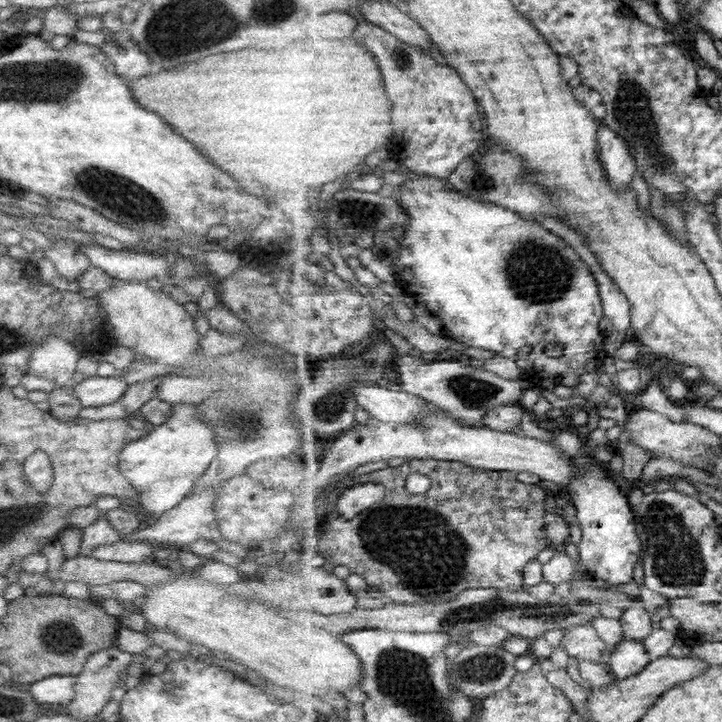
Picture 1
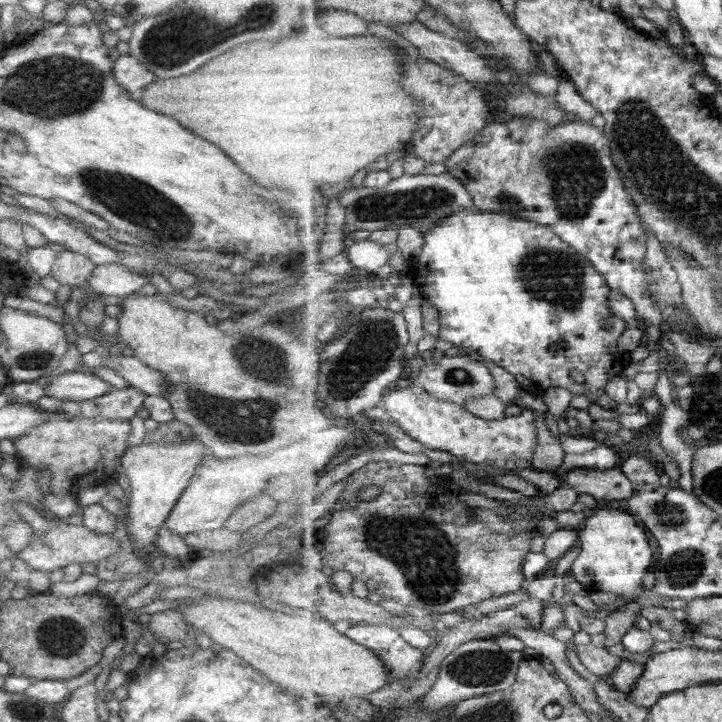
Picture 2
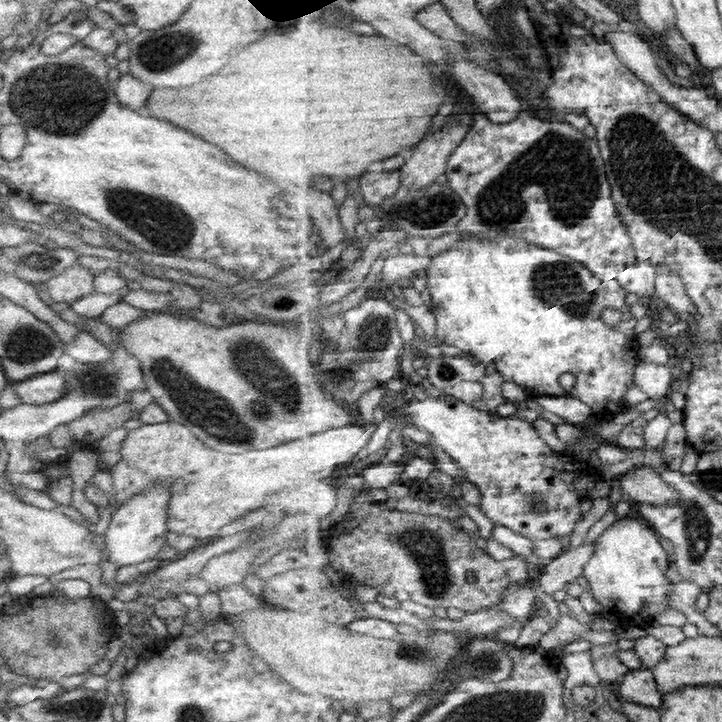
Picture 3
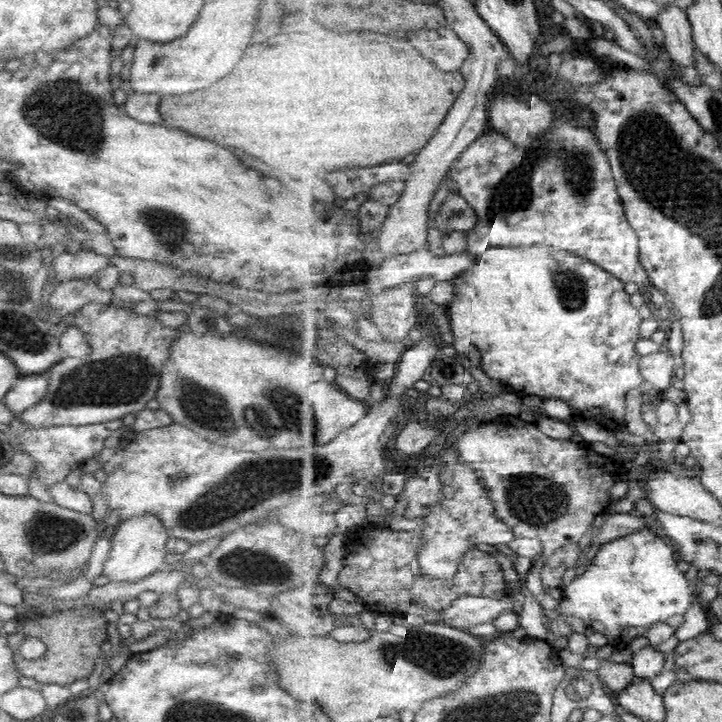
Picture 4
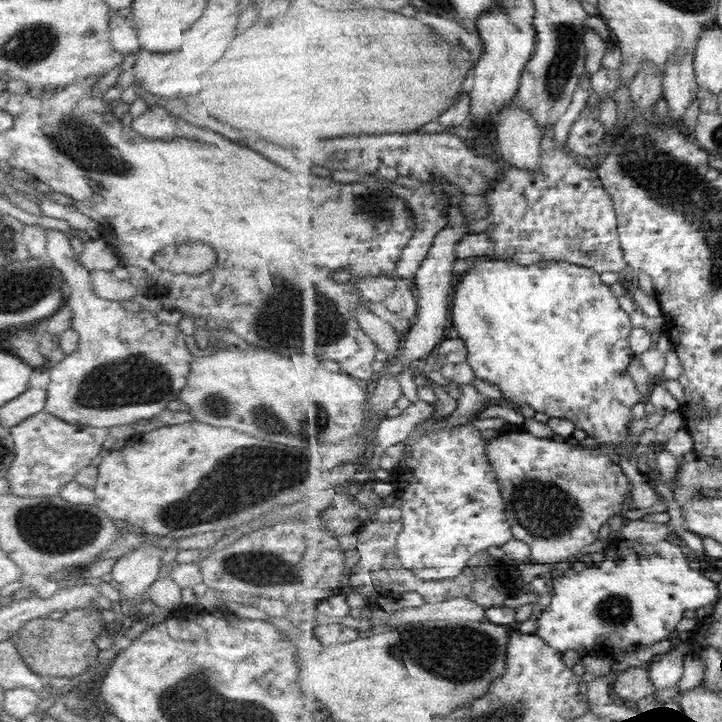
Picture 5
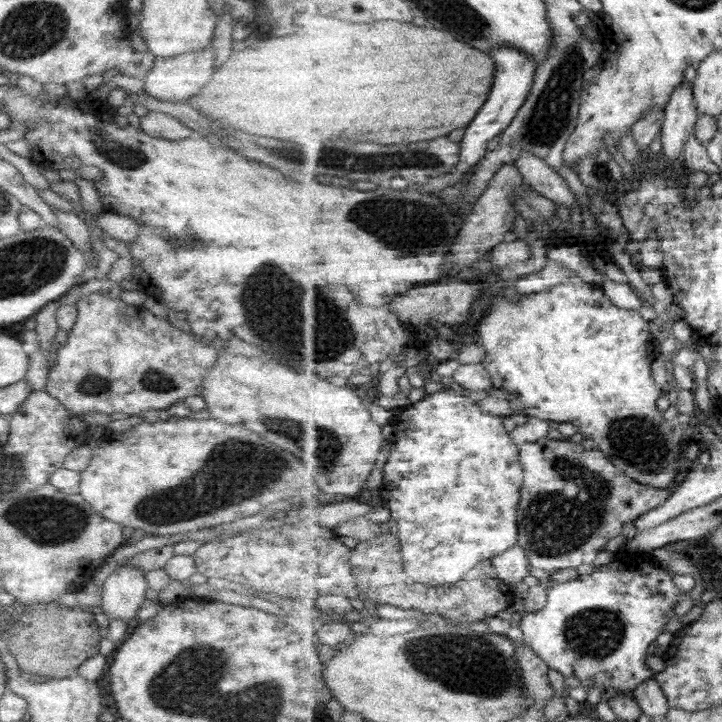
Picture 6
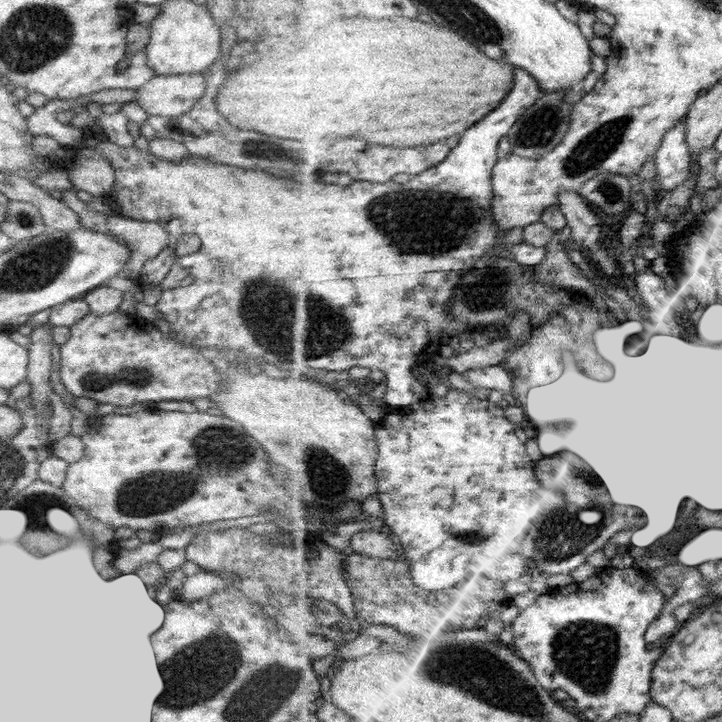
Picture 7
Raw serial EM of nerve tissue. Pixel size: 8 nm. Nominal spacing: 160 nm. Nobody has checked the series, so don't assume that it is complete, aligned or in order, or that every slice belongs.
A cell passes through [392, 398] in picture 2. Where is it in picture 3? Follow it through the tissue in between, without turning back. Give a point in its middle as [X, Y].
[526, 486]

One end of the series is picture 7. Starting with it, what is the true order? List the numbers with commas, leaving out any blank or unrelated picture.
7, 6, 5, 4, 3, 2, 1

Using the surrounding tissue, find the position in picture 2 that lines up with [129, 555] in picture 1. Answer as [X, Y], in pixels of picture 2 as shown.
[131, 552]

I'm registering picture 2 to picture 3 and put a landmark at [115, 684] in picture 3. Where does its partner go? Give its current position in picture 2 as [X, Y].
[110, 687]

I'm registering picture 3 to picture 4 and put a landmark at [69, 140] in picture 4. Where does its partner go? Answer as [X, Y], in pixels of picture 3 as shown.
[66, 136]

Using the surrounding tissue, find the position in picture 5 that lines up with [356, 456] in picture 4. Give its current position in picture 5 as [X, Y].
[358, 438]

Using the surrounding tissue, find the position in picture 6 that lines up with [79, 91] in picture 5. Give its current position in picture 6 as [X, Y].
[79, 76]

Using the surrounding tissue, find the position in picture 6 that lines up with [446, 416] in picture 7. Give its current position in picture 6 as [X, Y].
[442, 409]

